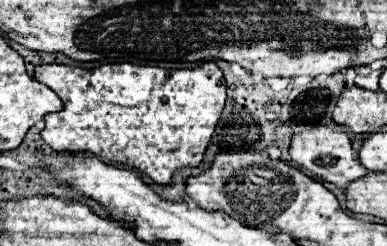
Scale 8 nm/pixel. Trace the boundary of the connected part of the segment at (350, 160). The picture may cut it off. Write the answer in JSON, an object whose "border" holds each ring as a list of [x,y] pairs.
{"border":[[[322,127],[322,129],[296,133],[290,143],[290,157],[300,169],[306,169],[310,175],[324,179],[340,189],[346,189],[354,179],[364,177],[368,173],[368,169],[360,165],[358,153],[352,149],[352,143],[346,131],[332,131]]]}

